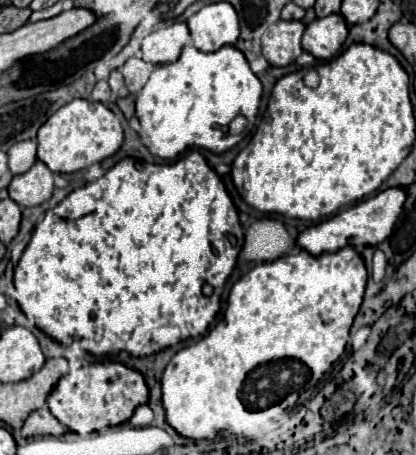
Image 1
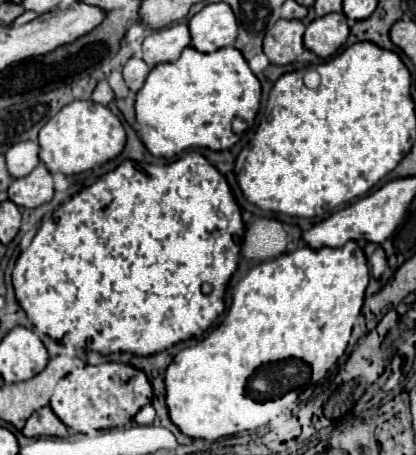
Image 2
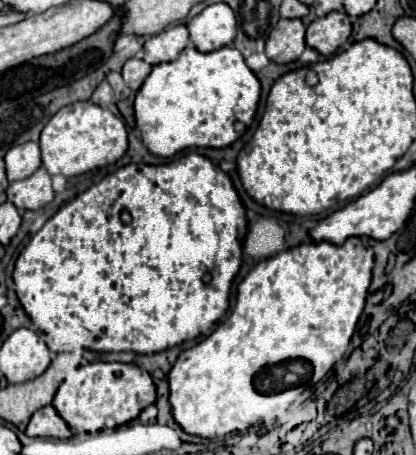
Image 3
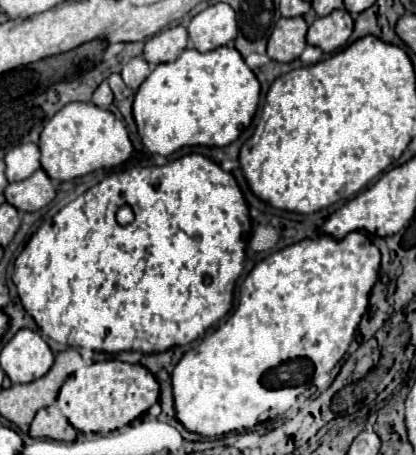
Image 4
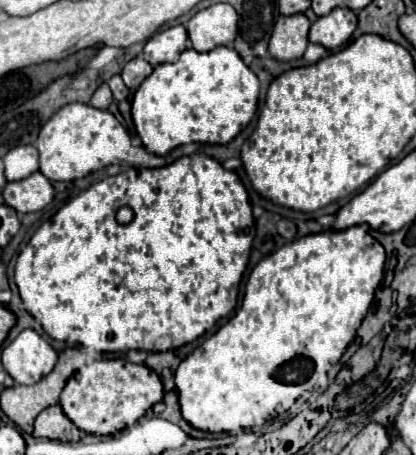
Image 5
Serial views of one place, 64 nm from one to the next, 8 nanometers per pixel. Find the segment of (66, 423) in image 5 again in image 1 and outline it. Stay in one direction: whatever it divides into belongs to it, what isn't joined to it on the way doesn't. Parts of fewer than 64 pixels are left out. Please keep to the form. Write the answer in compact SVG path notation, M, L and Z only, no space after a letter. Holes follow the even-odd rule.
M40 408L28 416L22 428L24 438L32 436L62 436L66 430L64 426L48 412L48 408Z

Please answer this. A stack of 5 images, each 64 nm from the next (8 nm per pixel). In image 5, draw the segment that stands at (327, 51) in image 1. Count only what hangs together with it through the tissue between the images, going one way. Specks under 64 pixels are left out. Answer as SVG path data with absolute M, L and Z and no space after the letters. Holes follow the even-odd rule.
M334 8L328 16L318 18L310 28L310 42L336 50L348 42L358 26L358 16L350 8Z

